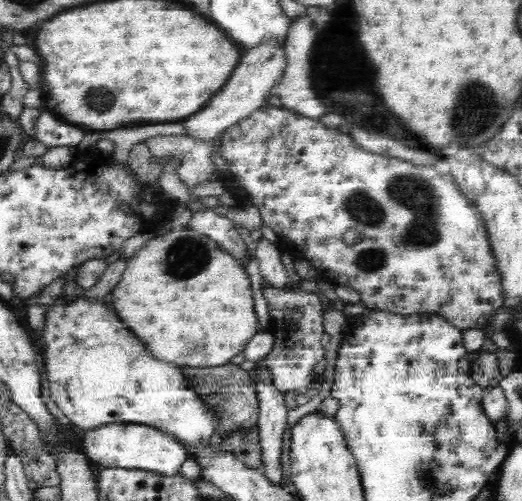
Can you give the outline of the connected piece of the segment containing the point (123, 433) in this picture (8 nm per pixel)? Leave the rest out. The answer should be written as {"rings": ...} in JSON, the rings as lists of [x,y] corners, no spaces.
{"rings":[[[112,424],[86,432],[80,450],[105,469],[139,470],[162,478],[176,478],[187,459],[184,445],[176,437],[146,425]]]}

